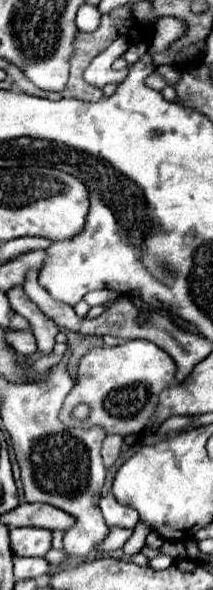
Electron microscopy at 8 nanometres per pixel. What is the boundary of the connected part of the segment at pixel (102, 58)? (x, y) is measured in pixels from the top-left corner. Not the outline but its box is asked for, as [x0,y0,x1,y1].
[84,38,128,88]

